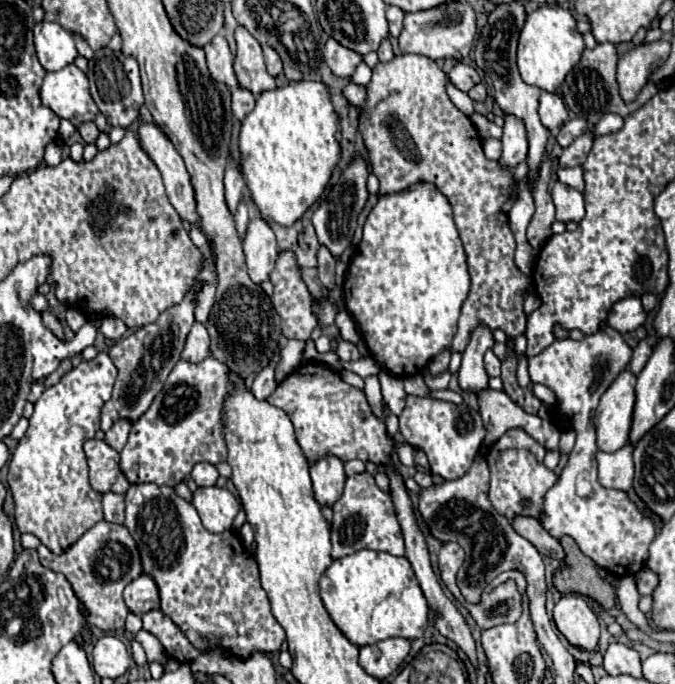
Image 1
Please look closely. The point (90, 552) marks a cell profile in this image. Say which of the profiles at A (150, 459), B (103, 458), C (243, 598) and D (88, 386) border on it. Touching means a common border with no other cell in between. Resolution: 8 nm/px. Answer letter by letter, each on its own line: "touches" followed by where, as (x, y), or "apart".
A: apart
B: apart
C: touches (136, 546)
D: touches (72, 544)

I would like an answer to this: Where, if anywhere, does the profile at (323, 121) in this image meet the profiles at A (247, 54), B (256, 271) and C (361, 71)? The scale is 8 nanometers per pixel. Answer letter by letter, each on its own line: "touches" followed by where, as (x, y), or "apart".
A: touches (265, 90)
B: touches (263, 217)
C: apart

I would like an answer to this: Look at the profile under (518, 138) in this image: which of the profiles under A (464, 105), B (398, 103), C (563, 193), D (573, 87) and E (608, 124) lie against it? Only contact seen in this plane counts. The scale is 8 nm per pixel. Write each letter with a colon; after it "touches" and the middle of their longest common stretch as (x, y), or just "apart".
A: apart
B: touches (502, 167)
C: apart
D: apart
E: apart

